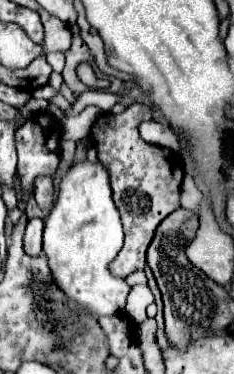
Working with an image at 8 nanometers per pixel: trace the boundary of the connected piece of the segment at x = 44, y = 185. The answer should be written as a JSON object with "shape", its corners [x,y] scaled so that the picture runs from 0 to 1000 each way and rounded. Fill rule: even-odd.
{"shape":[[[158,471],[150,492],[141,492],[141,524],[167,545],[175,561],[209,567],[226,556],[226,535],[235,535],[235,497],[226,497],[226,471]]]}

